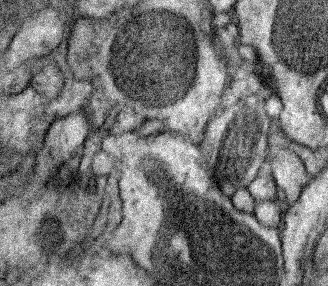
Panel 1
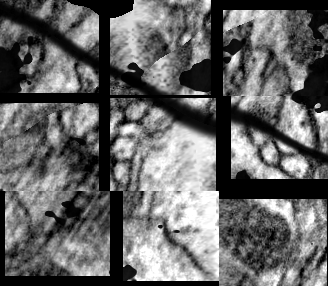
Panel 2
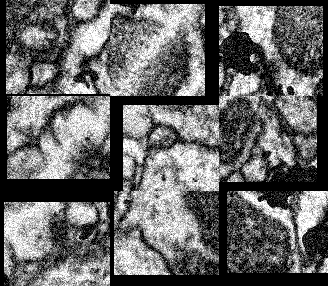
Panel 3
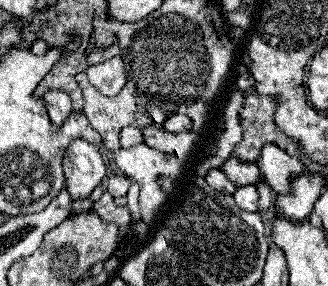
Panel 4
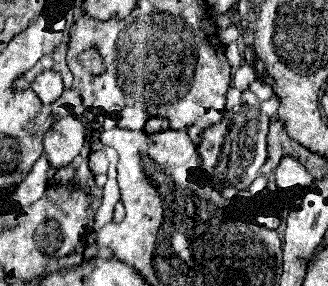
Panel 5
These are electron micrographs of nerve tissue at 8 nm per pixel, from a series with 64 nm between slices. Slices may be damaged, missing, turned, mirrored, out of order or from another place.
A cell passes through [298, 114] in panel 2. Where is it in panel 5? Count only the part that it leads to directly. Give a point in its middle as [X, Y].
[290, 177]

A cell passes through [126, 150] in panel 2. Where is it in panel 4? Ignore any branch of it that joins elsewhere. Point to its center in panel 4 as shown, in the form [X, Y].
[117, 186]

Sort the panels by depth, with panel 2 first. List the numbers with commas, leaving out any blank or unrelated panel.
2, 3, 1, 5, 4

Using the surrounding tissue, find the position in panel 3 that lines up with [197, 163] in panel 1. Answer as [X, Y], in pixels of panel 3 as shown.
[216, 167]

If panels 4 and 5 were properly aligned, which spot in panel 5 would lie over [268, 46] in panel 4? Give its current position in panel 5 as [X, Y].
[288, 67]

